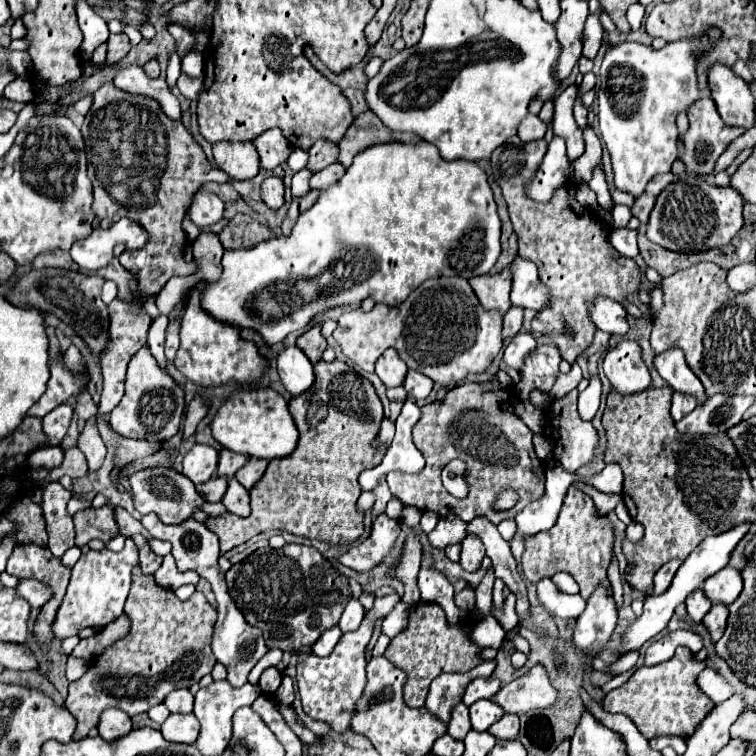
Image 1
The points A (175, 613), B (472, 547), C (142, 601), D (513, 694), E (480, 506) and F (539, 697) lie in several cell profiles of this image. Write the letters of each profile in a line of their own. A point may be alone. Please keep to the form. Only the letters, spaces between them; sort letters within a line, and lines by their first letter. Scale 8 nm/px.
A C
B
D F
E

